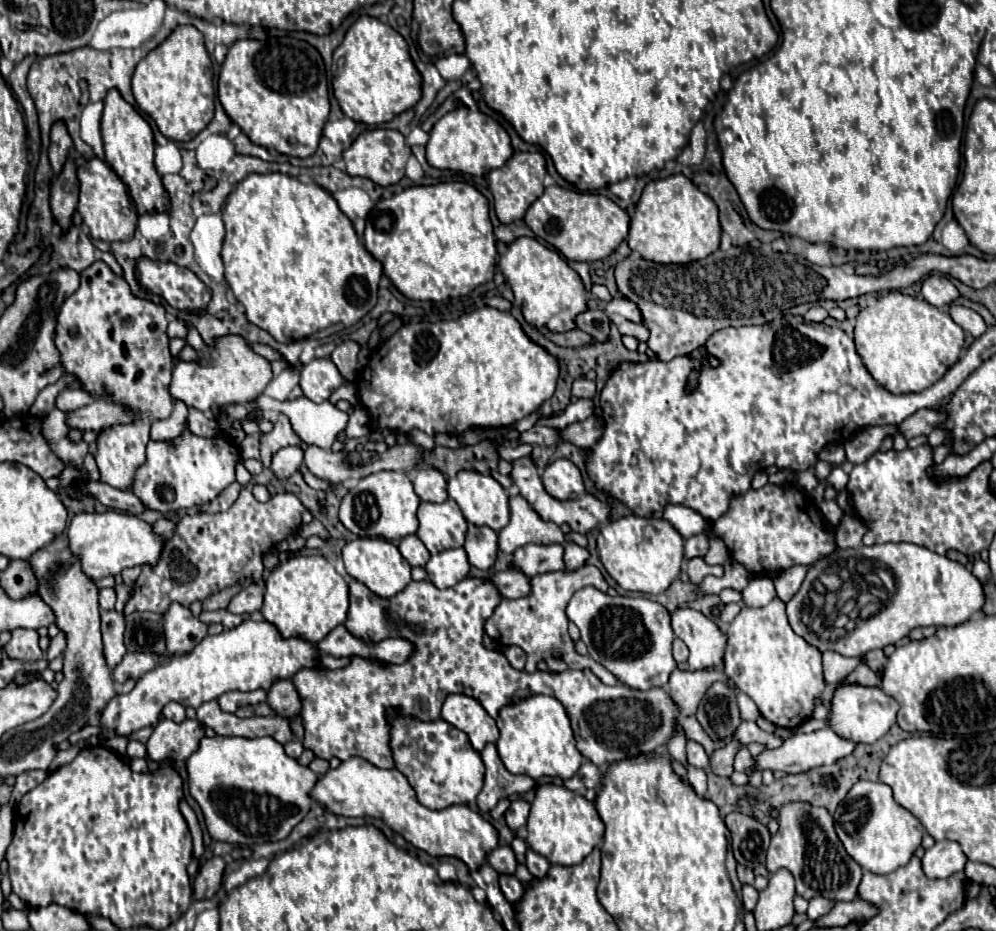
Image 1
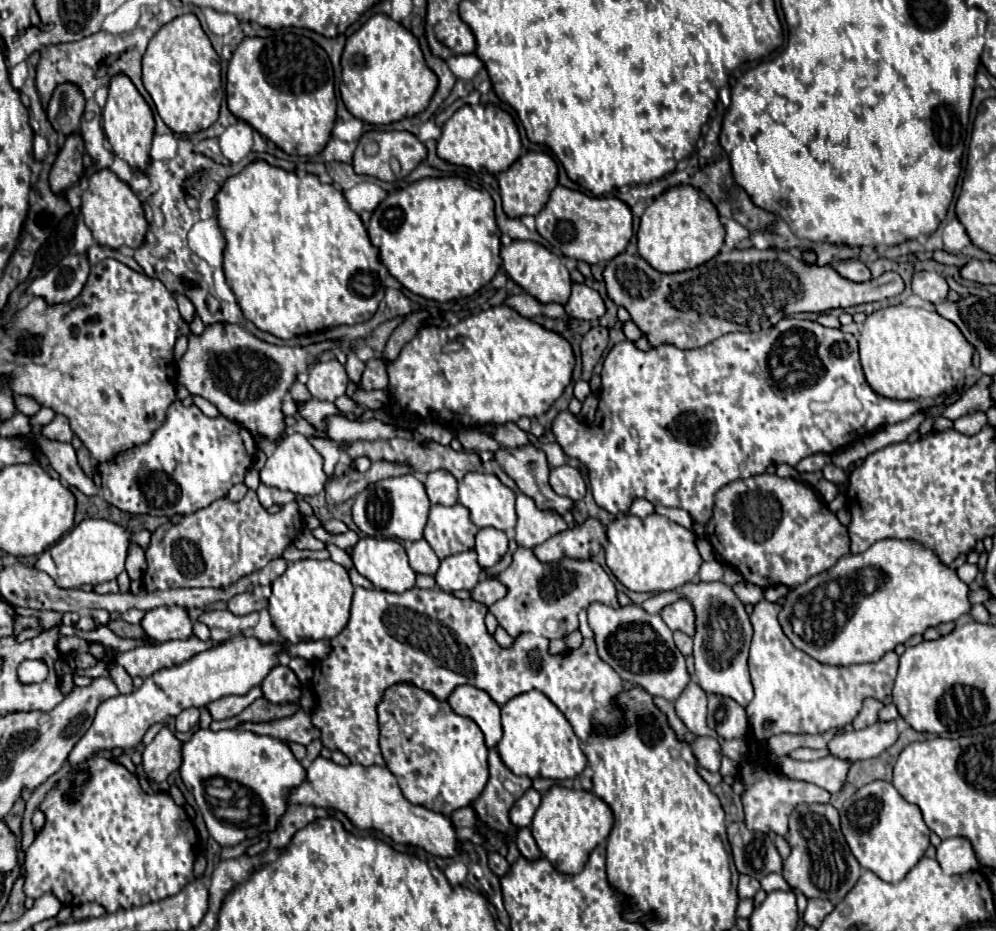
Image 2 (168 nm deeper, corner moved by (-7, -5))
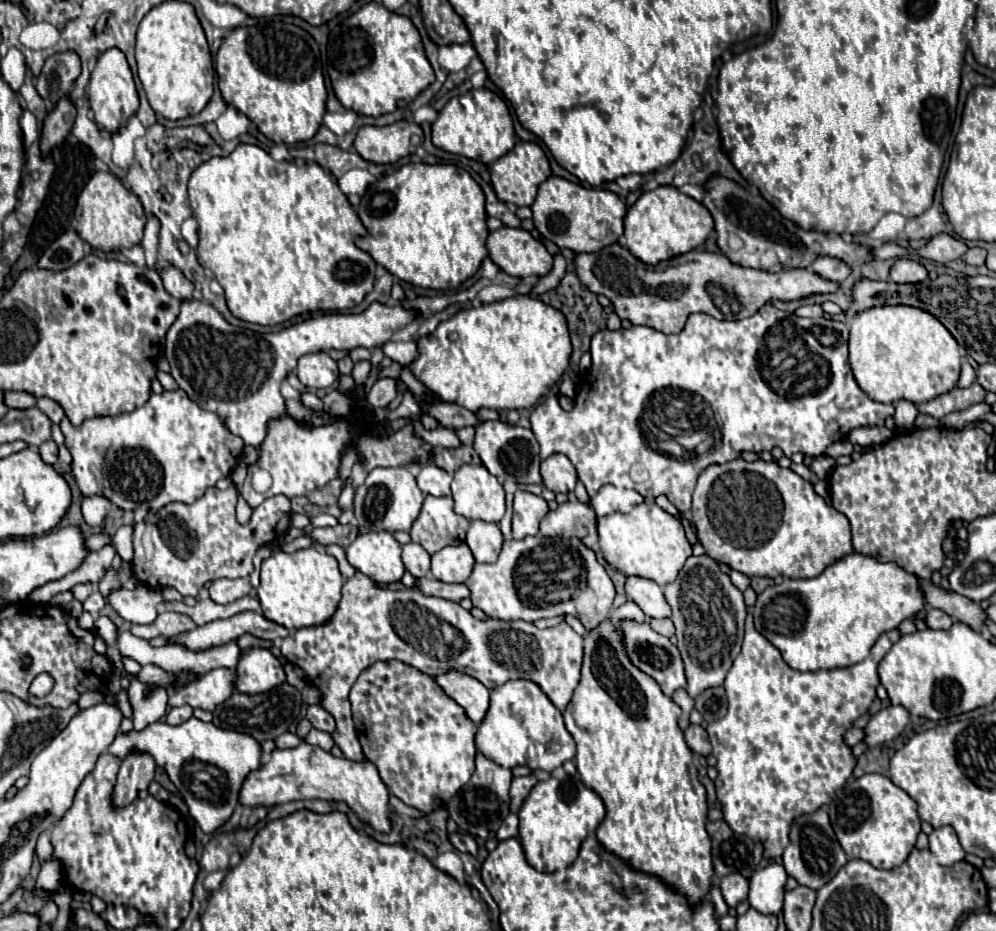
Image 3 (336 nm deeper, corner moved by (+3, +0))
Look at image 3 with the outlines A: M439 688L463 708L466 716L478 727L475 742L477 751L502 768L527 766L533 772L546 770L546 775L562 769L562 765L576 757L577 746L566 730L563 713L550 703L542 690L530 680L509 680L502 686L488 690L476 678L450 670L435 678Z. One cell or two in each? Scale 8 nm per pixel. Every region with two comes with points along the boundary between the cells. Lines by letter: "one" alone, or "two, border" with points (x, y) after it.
A: two, border (489, 691), (489, 705), (485, 718), (478, 727)

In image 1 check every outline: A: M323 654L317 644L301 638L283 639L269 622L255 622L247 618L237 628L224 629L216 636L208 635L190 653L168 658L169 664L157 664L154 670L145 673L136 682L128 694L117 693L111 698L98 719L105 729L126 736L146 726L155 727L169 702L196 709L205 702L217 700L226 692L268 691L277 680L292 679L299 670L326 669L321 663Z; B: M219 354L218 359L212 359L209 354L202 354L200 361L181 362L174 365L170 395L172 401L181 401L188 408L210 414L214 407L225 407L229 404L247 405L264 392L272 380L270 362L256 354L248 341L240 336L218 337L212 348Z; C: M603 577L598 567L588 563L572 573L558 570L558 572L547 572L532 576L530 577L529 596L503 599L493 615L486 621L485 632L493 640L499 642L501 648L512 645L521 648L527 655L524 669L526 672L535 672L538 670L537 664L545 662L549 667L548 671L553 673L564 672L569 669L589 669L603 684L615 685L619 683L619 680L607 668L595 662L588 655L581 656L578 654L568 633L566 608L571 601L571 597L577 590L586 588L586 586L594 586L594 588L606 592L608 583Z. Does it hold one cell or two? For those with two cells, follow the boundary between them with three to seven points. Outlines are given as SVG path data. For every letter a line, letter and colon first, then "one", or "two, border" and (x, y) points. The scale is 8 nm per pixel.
A: one
B: one
C: one

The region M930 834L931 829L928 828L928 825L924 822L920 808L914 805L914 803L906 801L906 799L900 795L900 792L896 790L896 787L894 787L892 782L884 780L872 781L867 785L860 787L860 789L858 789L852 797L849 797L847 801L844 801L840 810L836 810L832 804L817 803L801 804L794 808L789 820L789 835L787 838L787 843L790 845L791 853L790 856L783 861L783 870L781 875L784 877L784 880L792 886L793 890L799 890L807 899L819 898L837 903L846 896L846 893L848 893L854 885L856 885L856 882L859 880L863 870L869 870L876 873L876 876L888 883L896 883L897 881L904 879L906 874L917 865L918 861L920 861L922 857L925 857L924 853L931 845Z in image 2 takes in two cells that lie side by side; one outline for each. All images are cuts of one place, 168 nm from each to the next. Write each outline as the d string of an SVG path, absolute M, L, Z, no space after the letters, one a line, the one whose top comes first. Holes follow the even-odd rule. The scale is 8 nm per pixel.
M876 780L860 787L852 797L844 801L839 810L841 831L849 845L852 856L856 857L863 870L876 873L880 879L888 883L896 883L906 877L906 874L925 857L926 849L931 845L931 829L924 822L920 808L910 803L900 795L894 784L889 781Z
M801 804L794 808L789 820L790 856L783 861L782 876L807 899L819 898L839 902L856 885L863 868L852 856L841 831L839 810L832 804Z

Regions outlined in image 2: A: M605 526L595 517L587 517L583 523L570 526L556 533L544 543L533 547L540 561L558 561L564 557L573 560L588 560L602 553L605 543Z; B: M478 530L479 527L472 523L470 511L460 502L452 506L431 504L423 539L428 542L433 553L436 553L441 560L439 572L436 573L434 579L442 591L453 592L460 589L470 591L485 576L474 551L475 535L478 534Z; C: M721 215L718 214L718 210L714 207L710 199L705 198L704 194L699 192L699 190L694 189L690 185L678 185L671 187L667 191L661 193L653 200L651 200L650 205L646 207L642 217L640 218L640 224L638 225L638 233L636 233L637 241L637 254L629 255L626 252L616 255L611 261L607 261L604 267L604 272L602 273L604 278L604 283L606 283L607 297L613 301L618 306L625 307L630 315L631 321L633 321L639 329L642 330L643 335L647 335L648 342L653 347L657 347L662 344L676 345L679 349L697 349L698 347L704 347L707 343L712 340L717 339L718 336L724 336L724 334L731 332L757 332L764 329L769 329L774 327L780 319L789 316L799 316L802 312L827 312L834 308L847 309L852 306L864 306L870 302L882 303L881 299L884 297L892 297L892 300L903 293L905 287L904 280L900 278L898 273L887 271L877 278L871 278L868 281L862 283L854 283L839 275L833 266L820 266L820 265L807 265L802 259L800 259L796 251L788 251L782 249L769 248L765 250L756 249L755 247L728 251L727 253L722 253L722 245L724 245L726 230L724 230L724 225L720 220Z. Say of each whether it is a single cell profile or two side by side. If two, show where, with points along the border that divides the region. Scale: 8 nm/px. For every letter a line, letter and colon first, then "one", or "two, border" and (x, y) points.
A: one
B: two, border (473, 550), (470, 548), (462, 552), (456, 552), (441, 560)
C: two, border (720, 252), (694, 268), (670, 273), (657, 270), (637, 254)

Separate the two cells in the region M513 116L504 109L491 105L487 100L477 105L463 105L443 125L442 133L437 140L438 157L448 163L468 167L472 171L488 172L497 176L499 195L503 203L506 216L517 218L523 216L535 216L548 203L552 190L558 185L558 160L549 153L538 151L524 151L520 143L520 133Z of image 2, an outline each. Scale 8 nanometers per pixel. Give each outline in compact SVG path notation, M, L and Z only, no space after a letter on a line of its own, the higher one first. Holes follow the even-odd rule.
M487 100L477 105L463 105L443 125L437 140L438 157L448 163L468 167L472 171L499 174L524 153L520 133L513 116L504 109L491 105Z
M524 151L508 169L496 176L506 216L512 218L535 216L548 203L552 190L558 185L558 160L547 152Z

